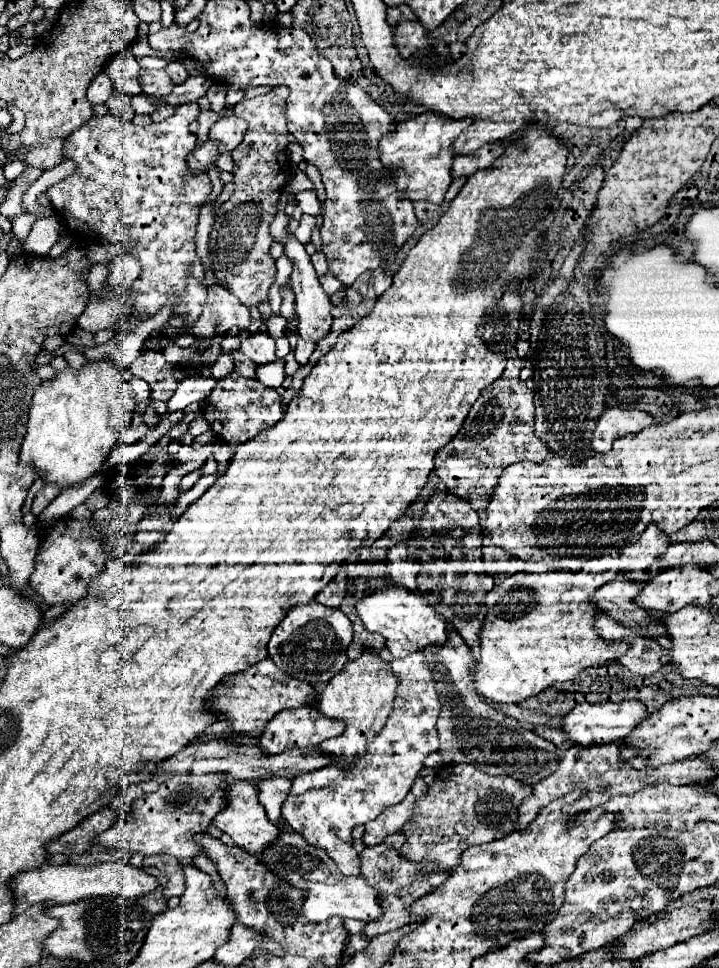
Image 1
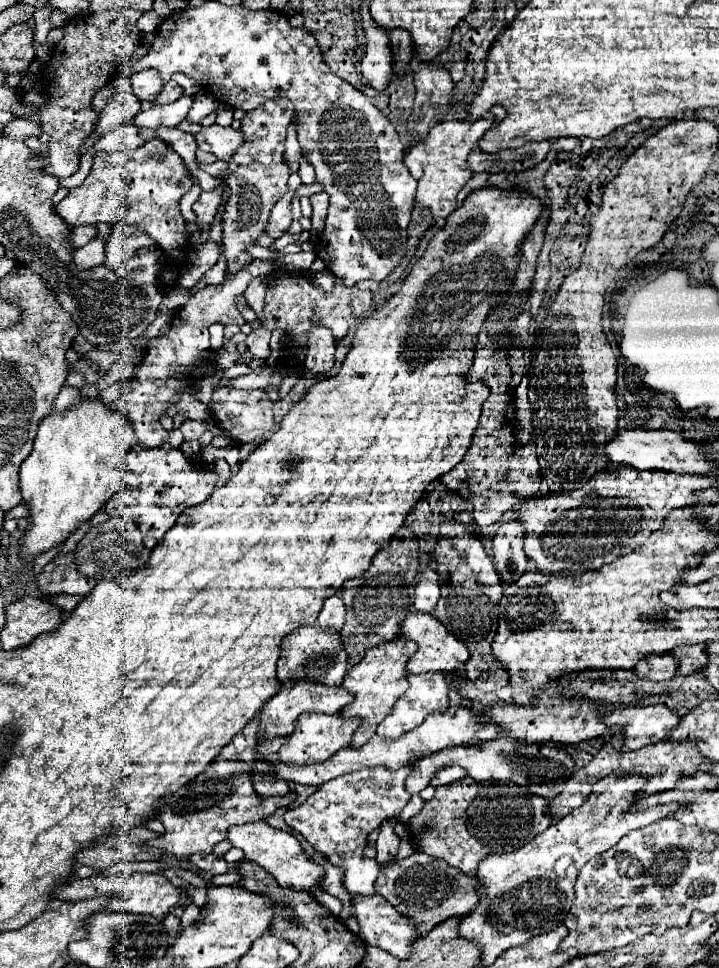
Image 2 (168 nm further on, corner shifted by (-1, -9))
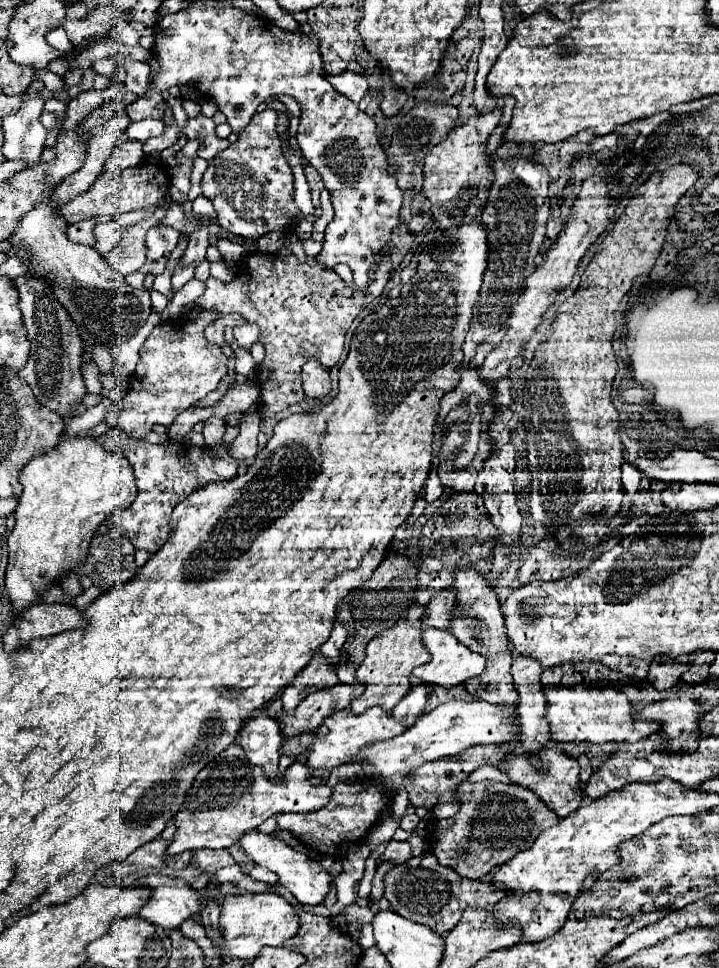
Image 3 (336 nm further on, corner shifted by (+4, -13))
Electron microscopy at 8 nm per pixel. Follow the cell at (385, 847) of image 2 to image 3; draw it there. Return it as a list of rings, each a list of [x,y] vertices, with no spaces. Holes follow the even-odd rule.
[[[389,841],[385,845],[385,851],[383,851],[383,859],[387,861],[393,861],[395,865],[399,863],[405,863],[407,859],[411,859],[411,847],[407,841]]]

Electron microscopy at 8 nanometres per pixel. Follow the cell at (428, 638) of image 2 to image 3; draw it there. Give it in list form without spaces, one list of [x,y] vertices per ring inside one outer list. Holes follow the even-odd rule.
[[[423,629],[423,637],[421,637],[423,645],[427,647],[427,651],[431,653],[431,661],[417,667],[413,671],[415,677],[423,679],[423,683],[431,683],[431,685],[441,685],[441,687],[453,687],[453,685],[461,685],[473,677],[479,677],[481,671],[485,669],[485,657],[479,653],[469,651],[463,643],[459,643],[449,631],[445,629]]]

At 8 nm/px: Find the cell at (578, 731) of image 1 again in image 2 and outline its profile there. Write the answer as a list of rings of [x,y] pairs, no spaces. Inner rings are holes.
[[[666,705],[624,707],[612,711],[606,717],[606,725],[624,727],[624,751],[636,751],[662,741],[672,729],[676,729],[678,723],[680,715]]]

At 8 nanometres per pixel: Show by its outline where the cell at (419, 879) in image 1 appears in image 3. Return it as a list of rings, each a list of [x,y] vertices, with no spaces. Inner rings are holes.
[[[423,853],[419,857],[411,857],[407,863],[393,867],[385,875],[385,895],[391,903],[391,911],[399,913],[405,919],[411,919],[415,923],[423,923],[435,933],[443,935],[455,927],[459,921],[459,915],[465,911],[465,907],[473,909],[487,909],[487,905],[495,905],[503,891],[497,889],[493,883],[483,881],[471,881],[465,877],[459,877],[455,869],[443,867],[437,863],[437,859],[431,853]]]

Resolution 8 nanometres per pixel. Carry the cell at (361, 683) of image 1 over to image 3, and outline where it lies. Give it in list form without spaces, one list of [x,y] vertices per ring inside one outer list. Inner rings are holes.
[[[411,607],[409,615],[399,621],[395,627],[383,631],[381,635],[373,637],[367,643],[365,649],[365,659],[359,665],[359,669],[355,671],[355,679],[361,681],[365,685],[365,691],[361,697],[357,697],[351,703],[351,713],[353,715],[361,715],[363,711],[367,711],[369,707],[381,707],[385,713],[391,713],[391,709],[401,701],[401,697],[409,691],[411,683],[409,683],[409,675],[417,665],[427,663],[431,657],[427,655],[427,649],[423,649],[423,643],[419,643],[421,637],[421,627],[419,627],[419,611],[415,611],[417,607]]]

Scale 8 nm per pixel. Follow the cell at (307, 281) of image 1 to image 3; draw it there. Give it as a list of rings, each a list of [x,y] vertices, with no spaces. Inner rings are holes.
[[[315,357],[303,365],[301,377],[303,377],[303,389],[305,389],[307,397],[323,397],[331,391],[329,371],[323,369],[319,359],[315,359]]]

